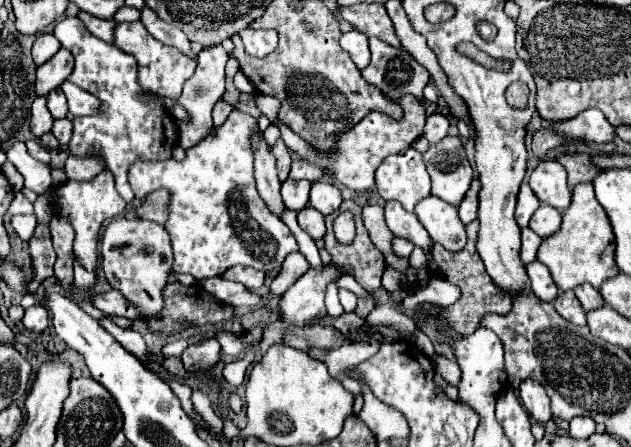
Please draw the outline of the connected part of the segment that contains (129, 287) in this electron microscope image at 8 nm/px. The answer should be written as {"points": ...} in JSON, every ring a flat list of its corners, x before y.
{"points":[[119,216,111,220,111,224,105,228,101,254,103,254,105,278,111,284,111,288,119,290,133,304,139,304,139,308,143,308,143,314,151,316,159,312,159,308,163,306,161,290,167,284,167,276,173,266,171,242,167,230,151,220,139,220,139,218,127,220]]}

